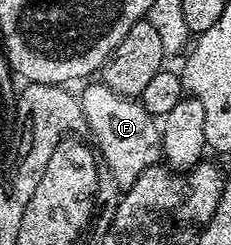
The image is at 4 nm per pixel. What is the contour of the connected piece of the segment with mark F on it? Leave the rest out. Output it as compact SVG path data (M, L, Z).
M104 83L96 84L87 86L79 93L87 133L95 142L96 152L104 168L105 165L109 168L110 175L121 187L128 187L135 183L135 179L139 179L139 175L143 175L143 171L147 171L147 167L162 160L162 126L158 118L149 113L140 100L116 93Z

